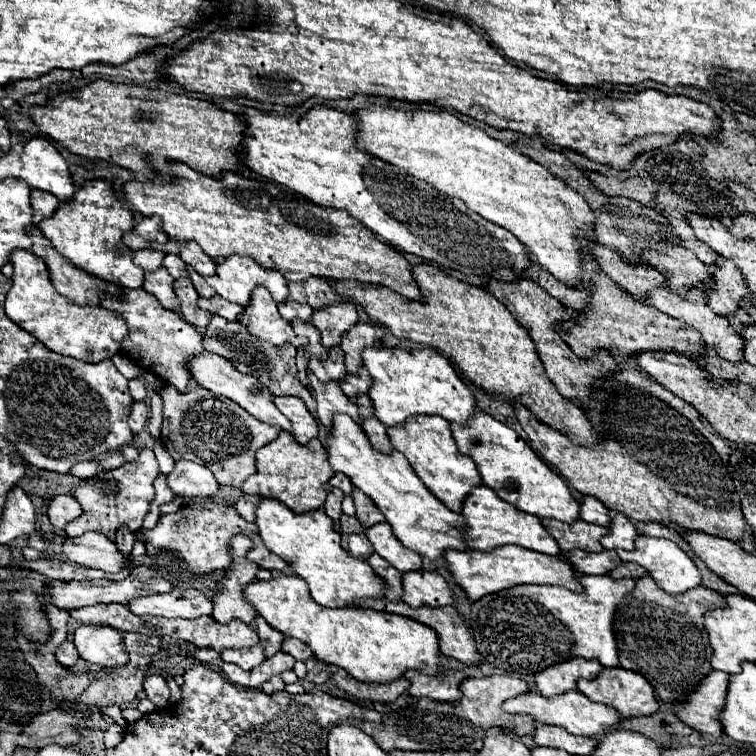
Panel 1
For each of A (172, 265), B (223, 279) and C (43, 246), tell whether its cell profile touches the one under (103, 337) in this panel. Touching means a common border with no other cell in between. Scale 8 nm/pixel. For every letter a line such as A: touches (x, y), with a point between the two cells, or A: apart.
A: apart
B: apart
C: touches (54, 285)

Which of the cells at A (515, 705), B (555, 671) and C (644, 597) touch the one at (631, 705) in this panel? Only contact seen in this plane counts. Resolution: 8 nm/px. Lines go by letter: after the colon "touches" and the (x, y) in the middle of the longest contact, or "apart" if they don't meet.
A: touches (599, 703)
B: touches (584, 678)
C: touches (644, 678)

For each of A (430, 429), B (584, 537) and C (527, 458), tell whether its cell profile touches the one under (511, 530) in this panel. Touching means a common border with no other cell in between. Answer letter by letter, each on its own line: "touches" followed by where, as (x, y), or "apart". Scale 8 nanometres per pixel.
A: touches (466, 496)
B: touches (550, 535)
C: touches (509, 503)

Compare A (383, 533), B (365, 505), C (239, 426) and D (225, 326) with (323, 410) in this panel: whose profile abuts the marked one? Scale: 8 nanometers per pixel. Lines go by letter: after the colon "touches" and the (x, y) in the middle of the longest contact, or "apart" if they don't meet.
A: apart
B: apart
C: apart
D: touches (312, 396)

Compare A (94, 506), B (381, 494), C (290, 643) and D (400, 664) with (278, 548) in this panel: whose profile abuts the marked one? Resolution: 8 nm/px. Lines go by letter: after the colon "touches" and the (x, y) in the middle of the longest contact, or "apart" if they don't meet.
A: apart
B: apart
C: apart
D: touches (314, 599)

